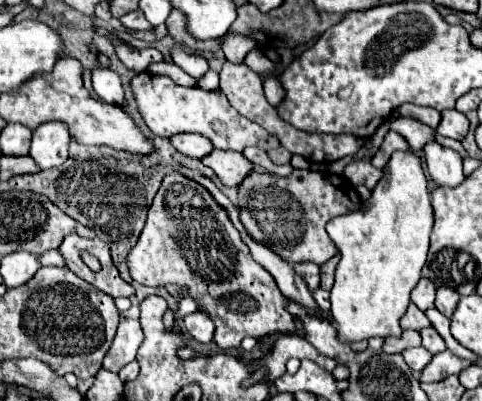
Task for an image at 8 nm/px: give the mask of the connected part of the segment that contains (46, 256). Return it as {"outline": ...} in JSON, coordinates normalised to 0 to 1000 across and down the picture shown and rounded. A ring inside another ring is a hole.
{"outline":[[[102,623],[102,628],[89,628],[89,633],[81,638],[81,658],[85,658],[85,663],[135,663],[135,648],[131,648],[131,638],[122,633],[122,623]]]}

